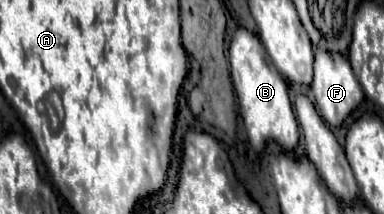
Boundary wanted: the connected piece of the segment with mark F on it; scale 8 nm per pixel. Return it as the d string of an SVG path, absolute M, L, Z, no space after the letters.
M315 50L315 76L311 82L311 90L315 96L315 106L321 112L321 116L325 118L327 124L331 126L339 126L353 108L359 106L359 102L363 100L363 88L349 64L349 58L345 54L331 54L329 50Z

